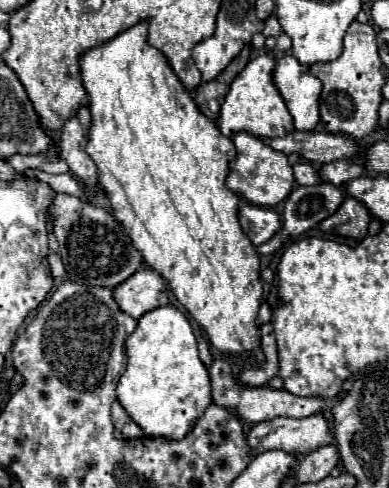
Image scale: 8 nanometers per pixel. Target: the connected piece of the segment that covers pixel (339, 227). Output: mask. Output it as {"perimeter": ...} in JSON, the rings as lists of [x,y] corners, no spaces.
{"perimeter":[[[346,198],[338,208],[338,212],[334,212],[334,216],[328,216],[318,224],[318,230],[326,234],[336,232],[342,238],[352,238],[360,242],[368,236],[368,224],[370,214],[362,206],[362,202],[358,202],[356,198]]]}

